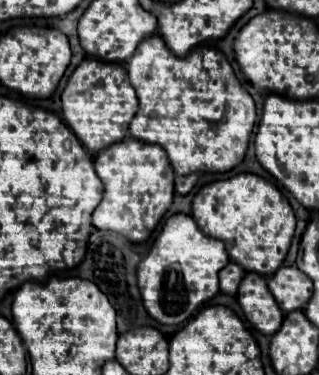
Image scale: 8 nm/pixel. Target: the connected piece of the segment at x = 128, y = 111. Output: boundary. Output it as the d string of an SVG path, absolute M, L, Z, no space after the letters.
M84 58L72 72L62 92L62 118L90 152L108 148L126 136L126 128L138 110L136 92L128 80L128 72L120 64Z

